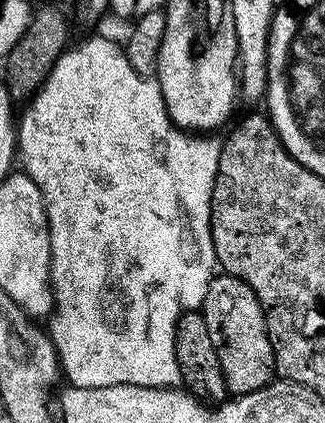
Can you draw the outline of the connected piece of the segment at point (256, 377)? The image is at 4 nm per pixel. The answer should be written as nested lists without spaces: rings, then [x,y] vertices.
[[[215,274],[208,285],[200,312],[220,359],[224,381],[231,396],[256,393],[275,382],[274,350],[266,328],[266,318],[256,293],[252,293],[245,281],[235,275]]]

